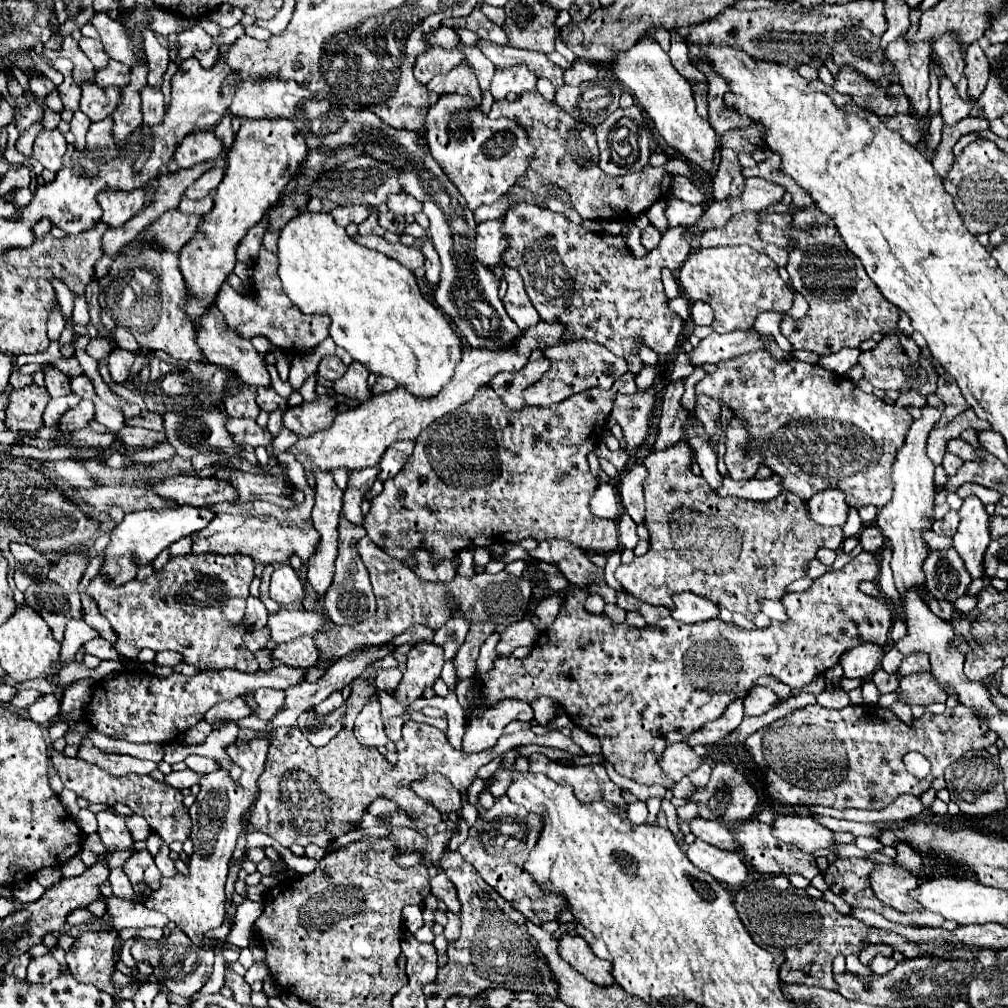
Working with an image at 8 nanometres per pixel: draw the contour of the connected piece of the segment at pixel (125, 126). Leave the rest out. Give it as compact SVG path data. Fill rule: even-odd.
M146 66L130 70L130 84L120 88L120 106L114 110L114 128L112 134L116 142L124 142L124 138L142 122L140 114L140 86L146 84Z

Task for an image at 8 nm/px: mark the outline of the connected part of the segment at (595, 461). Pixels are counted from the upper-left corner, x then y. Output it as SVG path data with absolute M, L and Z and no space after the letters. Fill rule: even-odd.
M594 451L588 455L588 462L591 472L594 474L594 476L596 476L596 478L598 478L599 484L608 483L610 479L602 470L599 463L599 458Z

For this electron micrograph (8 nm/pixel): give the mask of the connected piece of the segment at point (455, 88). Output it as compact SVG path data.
M464 60L458 66L454 66L450 72L446 74L436 74L430 82L428 88L436 94L444 94L444 92L458 92L458 94L468 94L474 98L476 104L480 104L480 86L474 74L474 68Z

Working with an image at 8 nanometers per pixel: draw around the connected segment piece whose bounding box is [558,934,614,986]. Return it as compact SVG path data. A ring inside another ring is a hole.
M560 936L558 940L558 950L560 954L580 972L584 974L588 980L600 984L600 986L610 986L614 984L614 978L610 974L610 962L604 962L600 958L596 958L590 950L588 944L580 938L580 936Z

